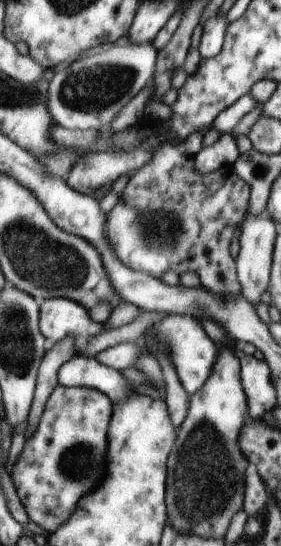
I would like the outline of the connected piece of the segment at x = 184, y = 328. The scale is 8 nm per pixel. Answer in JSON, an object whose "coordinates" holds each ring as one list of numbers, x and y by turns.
{"coordinates":[[167,315,163,321,159,321,155,327,151,327,151,331,147,335,155,335,155,333,167,341,167,345,171,349,171,361,175,365,175,373,179,373,179,383,183,385,183,389,185,391,201,389,201,385,209,377,213,361,217,357,215,345,205,337,203,329,191,317]]}

